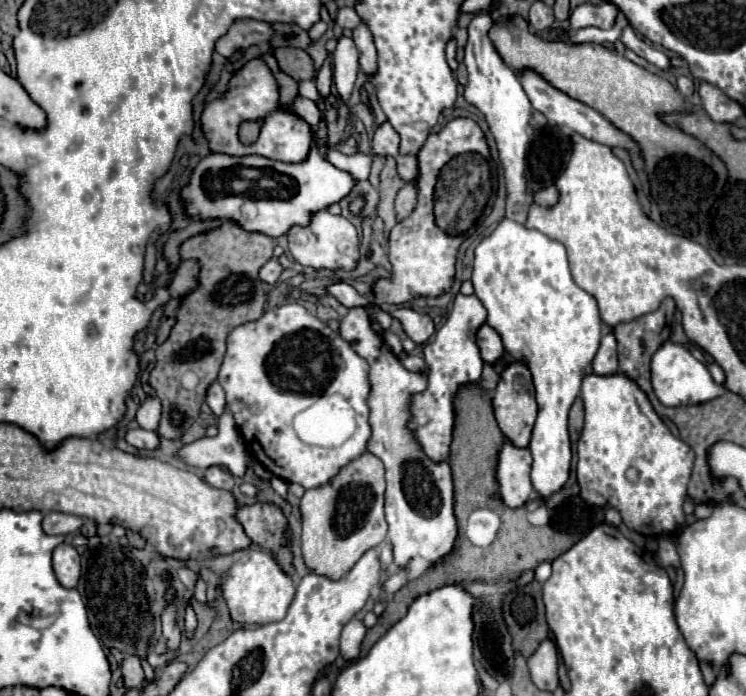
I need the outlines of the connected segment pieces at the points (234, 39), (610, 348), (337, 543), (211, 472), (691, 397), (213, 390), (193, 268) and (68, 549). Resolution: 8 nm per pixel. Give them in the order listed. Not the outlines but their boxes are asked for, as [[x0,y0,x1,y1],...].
[[214,19,272,57],[592,333,618,375],[300,453,386,581],[204,467,234,489],[652,341,726,407],[206,381,226,415],[168,261,198,297],[52,545,80,587]]

